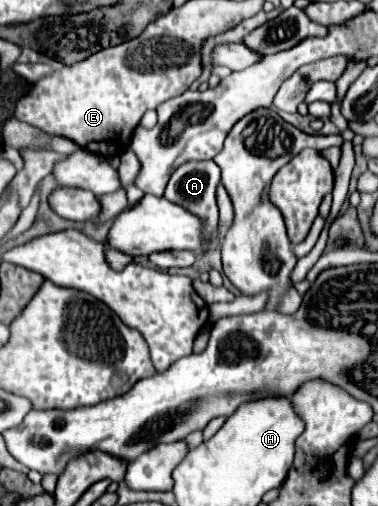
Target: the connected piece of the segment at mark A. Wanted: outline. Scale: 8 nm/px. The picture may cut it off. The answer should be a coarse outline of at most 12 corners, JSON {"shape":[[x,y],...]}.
{"shape":[[185,161],[165,199],[217,223],[215,161]]}

